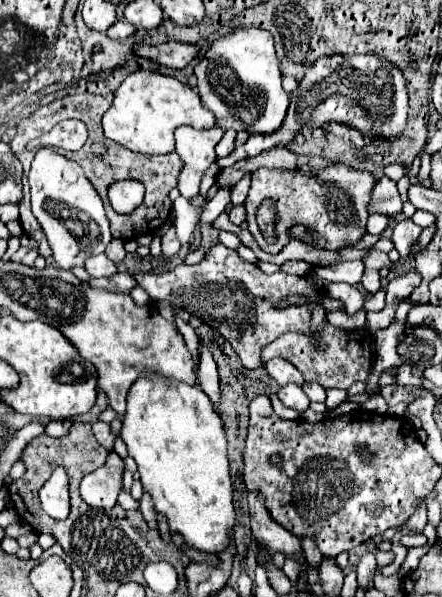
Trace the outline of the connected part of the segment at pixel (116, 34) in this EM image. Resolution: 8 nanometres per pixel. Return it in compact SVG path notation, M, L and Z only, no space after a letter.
M115 22L115 26L105 34L113 40L121 40L121 38L129 38L131 34L135 34L135 30L137 28L133 28L133 24L129 24L129 22Z

